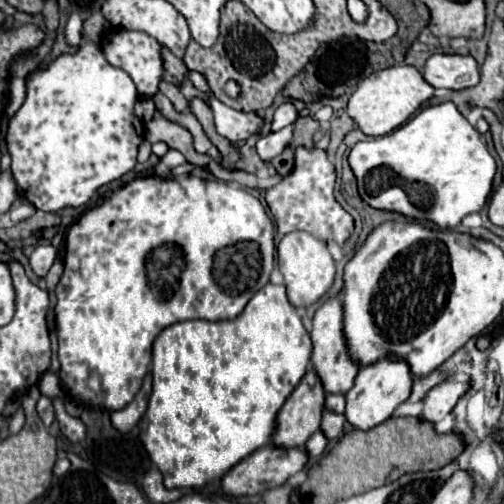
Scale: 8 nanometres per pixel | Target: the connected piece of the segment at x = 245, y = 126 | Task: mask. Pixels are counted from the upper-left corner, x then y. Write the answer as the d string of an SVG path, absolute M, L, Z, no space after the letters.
M210 95L210 109L214 111L214 123L220 135L230 139L232 143L248 139L262 127L262 119L256 113L242 113L224 103L220 103L214 95Z

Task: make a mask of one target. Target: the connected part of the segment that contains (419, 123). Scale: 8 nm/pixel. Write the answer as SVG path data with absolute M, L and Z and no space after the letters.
M452 101L426 107L396 131L356 143L348 157L358 179L360 197L374 209L398 211L412 219L430 219L442 229L454 229L466 215L480 211L492 191L496 161L490 155L482 135L468 123Z

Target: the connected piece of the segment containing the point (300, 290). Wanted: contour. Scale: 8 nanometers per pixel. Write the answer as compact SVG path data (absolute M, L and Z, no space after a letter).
M294 231L282 237L278 243L278 267L284 275L284 285L288 289L288 301L294 307L308 307L316 303L334 283L336 265L324 241L312 237L306 231Z

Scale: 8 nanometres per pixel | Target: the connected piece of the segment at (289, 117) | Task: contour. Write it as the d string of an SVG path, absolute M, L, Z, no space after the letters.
M282 103L282 105L276 109L276 113L274 113L272 131L278 131L278 129L282 129L282 127L286 127L286 125L292 125L292 123L296 121L296 117L298 117L298 113L296 113L294 105L292 105L292 103Z

